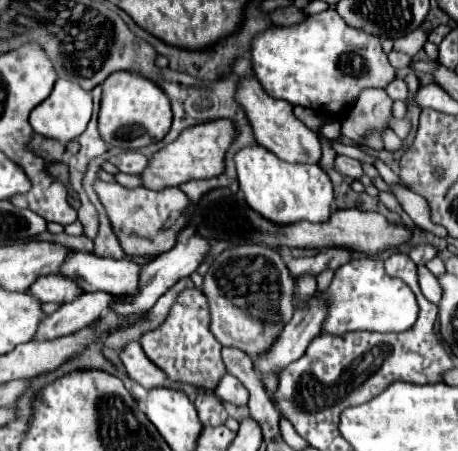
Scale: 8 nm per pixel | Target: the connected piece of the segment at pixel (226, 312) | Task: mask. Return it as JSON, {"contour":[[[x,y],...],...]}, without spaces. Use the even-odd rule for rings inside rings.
{"contour":[[[239,245],[223,251],[203,277],[203,295],[211,309],[211,333],[221,345],[239,347],[257,357],[275,341],[283,325],[293,317],[295,281],[279,253],[259,245]]]}

